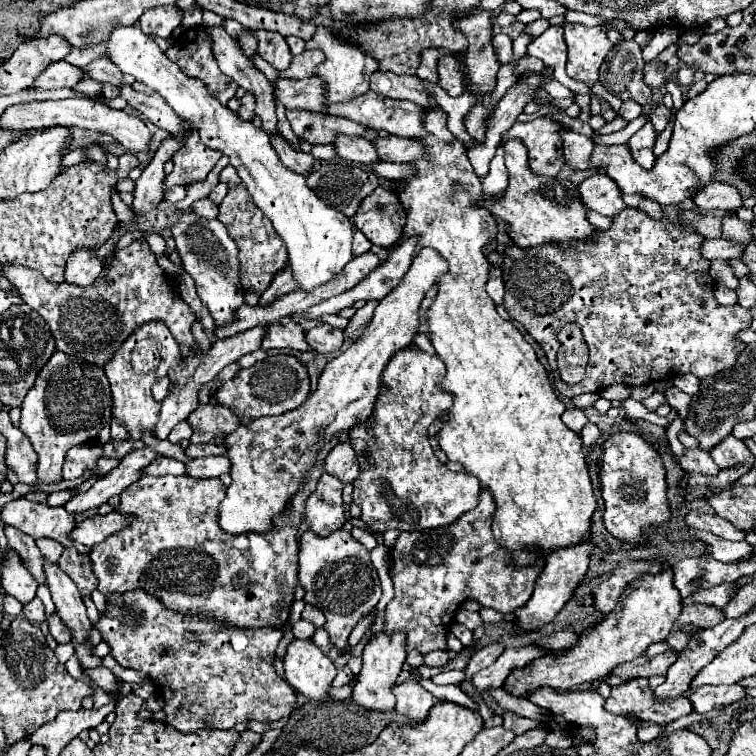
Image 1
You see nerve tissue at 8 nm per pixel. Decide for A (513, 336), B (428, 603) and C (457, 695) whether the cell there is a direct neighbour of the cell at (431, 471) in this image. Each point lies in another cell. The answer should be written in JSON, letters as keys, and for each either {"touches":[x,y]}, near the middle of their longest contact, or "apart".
{"A":{"touches":[440,381]},"B":{"touches":[446,524]},"C":"apart"}

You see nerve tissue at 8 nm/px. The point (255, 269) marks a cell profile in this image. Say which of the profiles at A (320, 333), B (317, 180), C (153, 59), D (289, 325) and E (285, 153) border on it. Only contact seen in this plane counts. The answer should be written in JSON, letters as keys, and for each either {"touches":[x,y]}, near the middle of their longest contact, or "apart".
{"A":"apart","B":"apart","C":{"touches":[269,219]},"D":"apart","E":"apart"}

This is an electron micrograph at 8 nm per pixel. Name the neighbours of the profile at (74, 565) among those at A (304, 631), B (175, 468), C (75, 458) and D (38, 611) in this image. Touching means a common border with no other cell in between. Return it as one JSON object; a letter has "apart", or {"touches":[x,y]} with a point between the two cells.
{"A":"apart","B":"apart","C":"apart","D":"apart"}

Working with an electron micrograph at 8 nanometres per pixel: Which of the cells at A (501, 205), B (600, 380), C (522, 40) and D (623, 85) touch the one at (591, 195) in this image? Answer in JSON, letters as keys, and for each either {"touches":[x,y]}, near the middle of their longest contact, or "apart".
{"A":{"touches":[580,199]},"B":{"touches":[619,212]},"C":"apart","D":"apart"}

